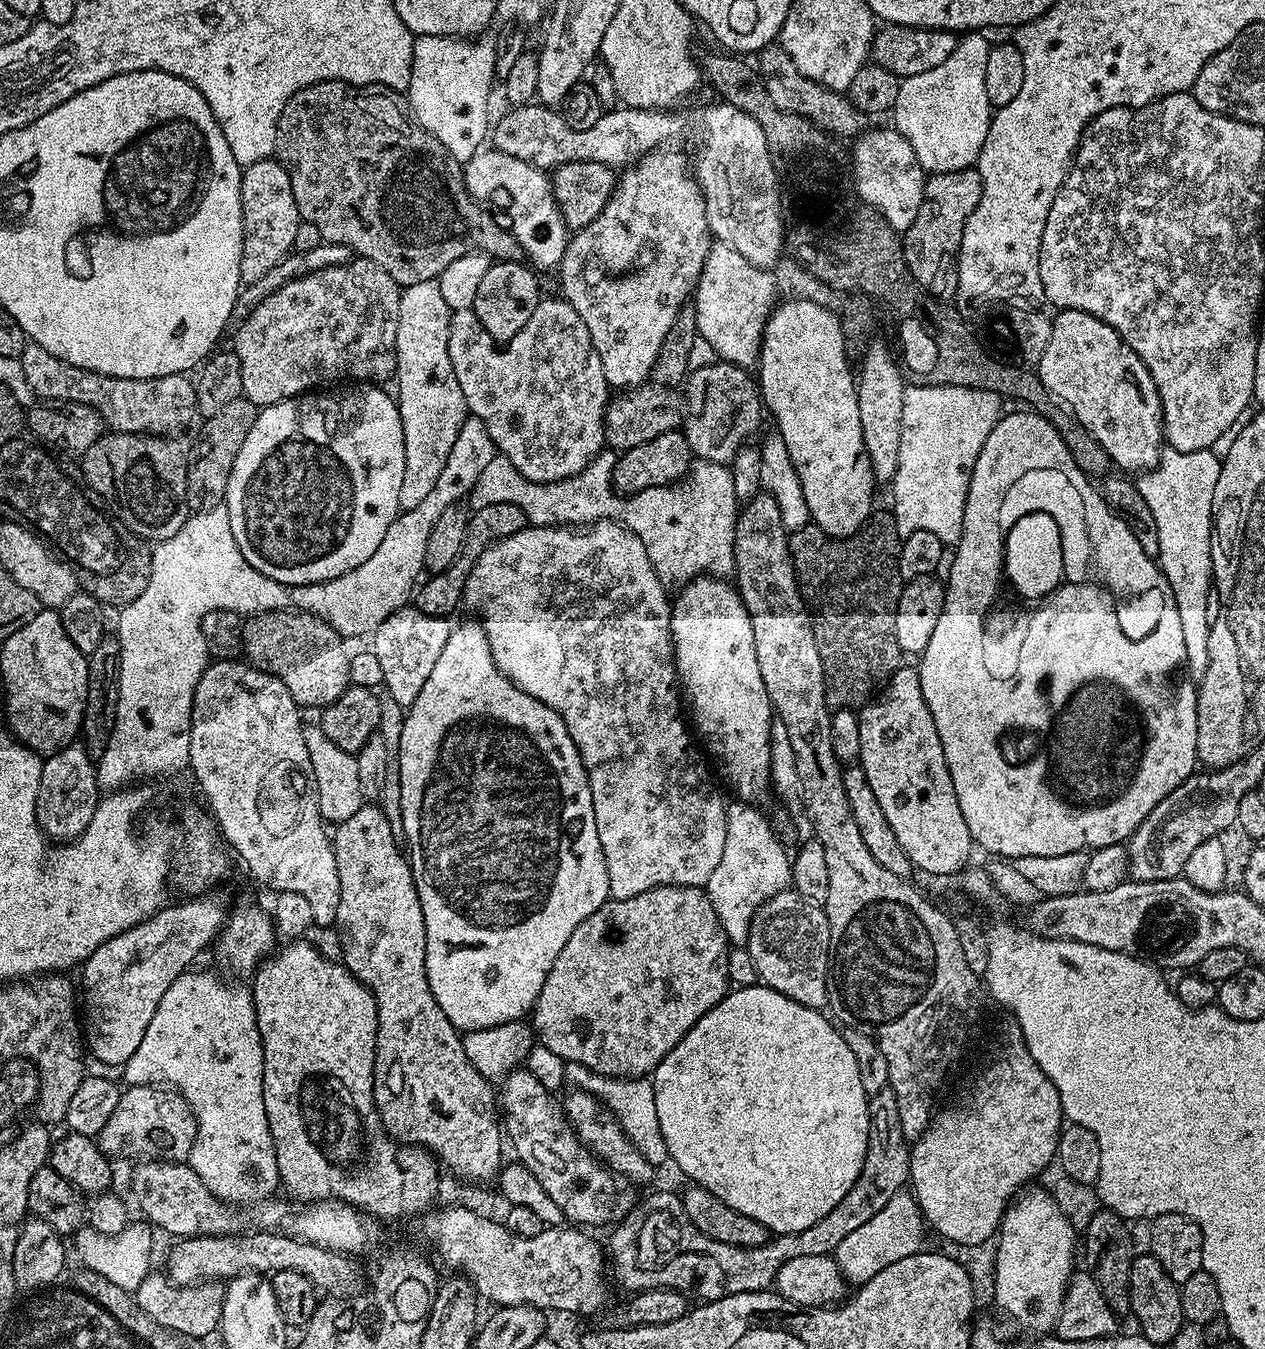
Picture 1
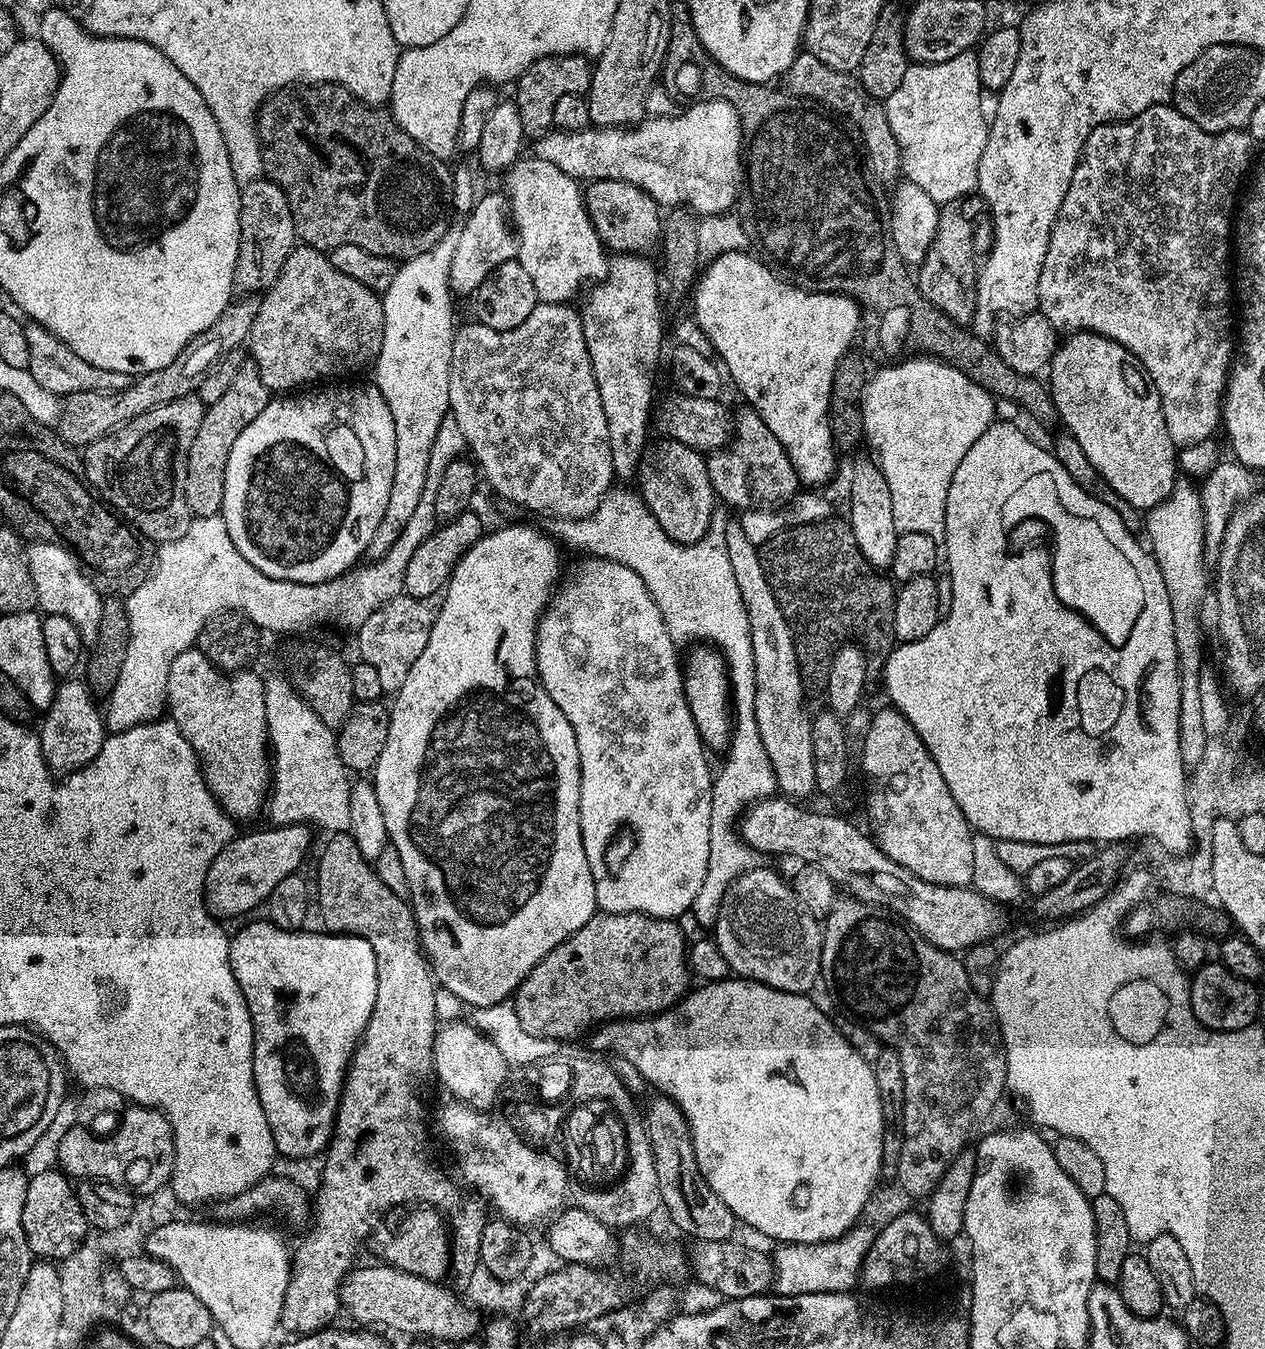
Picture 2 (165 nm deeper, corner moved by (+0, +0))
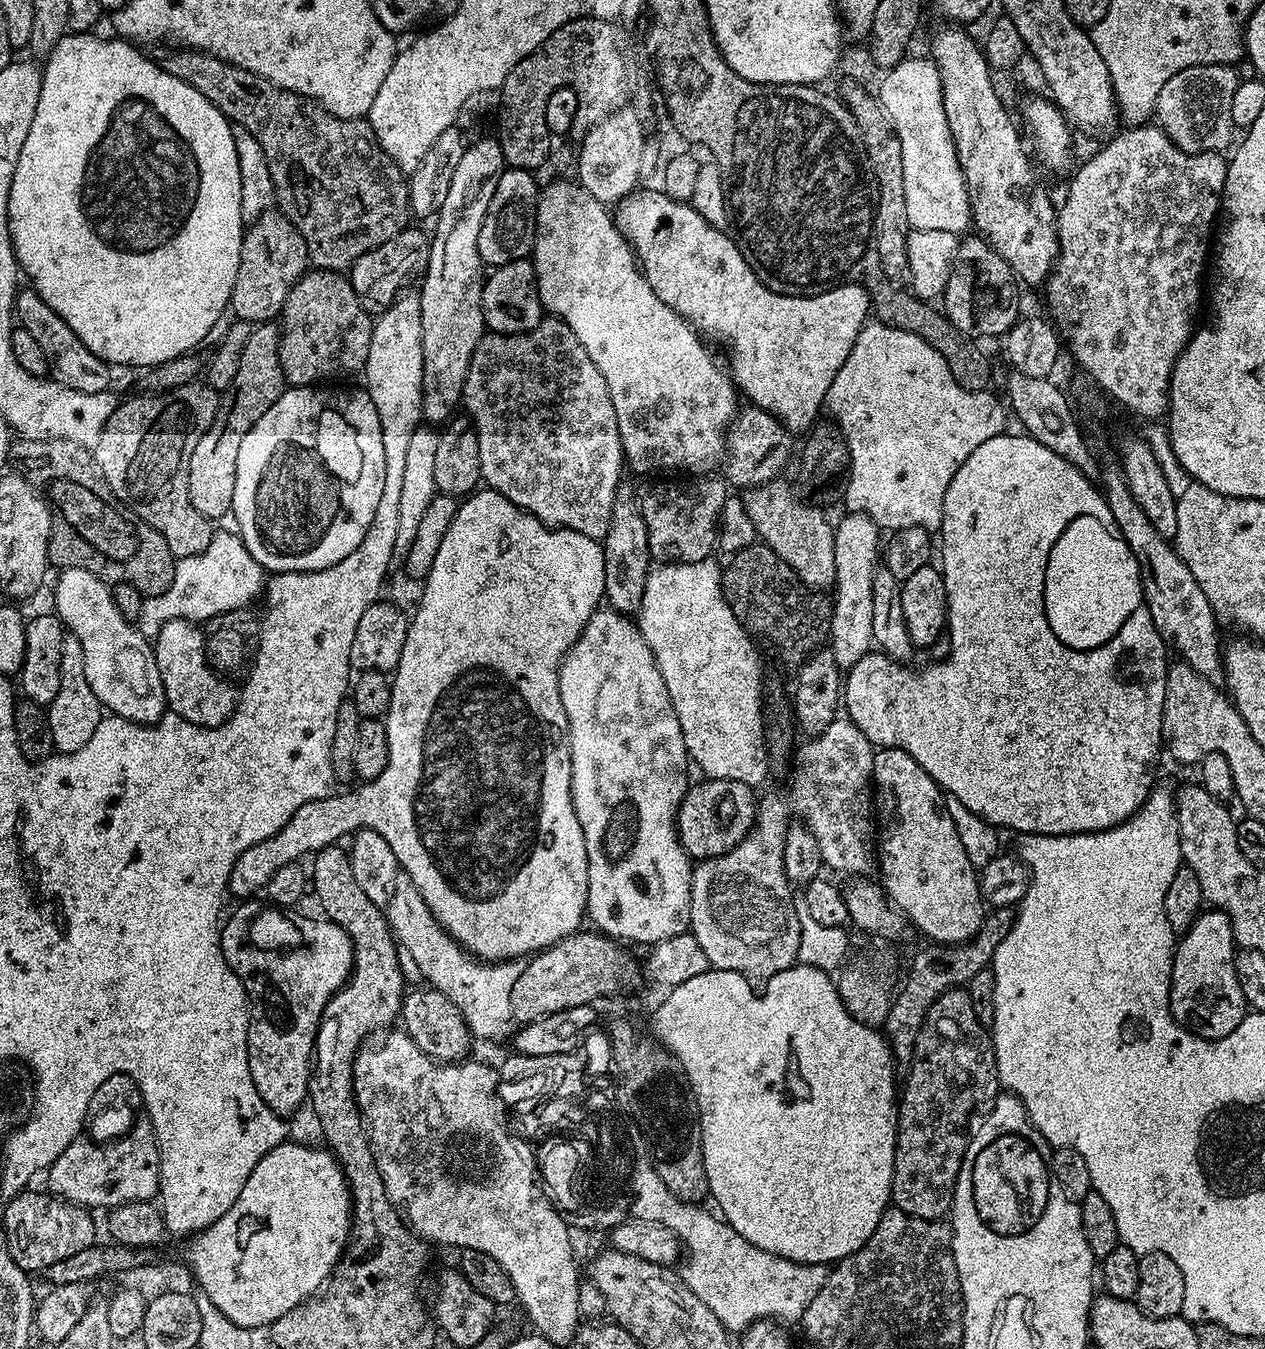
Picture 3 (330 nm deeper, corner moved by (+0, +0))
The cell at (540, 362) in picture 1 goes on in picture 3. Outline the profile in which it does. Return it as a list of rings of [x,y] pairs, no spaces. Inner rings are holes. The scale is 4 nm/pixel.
[[[544,318],[540,324],[528,332],[512,335],[496,332],[485,334],[470,358],[470,370],[466,374],[462,404],[463,407],[468,407],[465,408],[467,415],[472,417],[472,425],[476,427],[480,474],[487,487],[501,492],[506,498],[510,498],[510,502],[514,502],[531,516],[537,516],[542,523],[550,528],[569,528],[578,534],[586,534],[590,538],[603,541],[606,530],[610,530],[610,514],[614,510],[614,498],[622,479],[620,471],[625,471],[626,468],[626,457],[624,447],[620,444],[618,418],[614,414],[614,406],[610,402],[606,382],[602,378],[602,374],[598,374],[598,366],[594,366],[594,362],[590,362],[590,354],[586,354],[582,342],[578,342],[578,338],[574,338],[574,330],[570,330],[570,326],[566,326],[561,320],[555,318]]]

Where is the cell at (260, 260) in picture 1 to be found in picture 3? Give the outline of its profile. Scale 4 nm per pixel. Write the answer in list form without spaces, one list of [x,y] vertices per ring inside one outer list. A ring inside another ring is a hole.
[[[279,210],[264,212],[254,223],[247,225],[244,234],[238,278],[234,278],[230,301],[231,315],[237,320],[247,320],[253,326],[275,321],[283,313],[290,290],[309,268],[306,242],[296,226]]]

